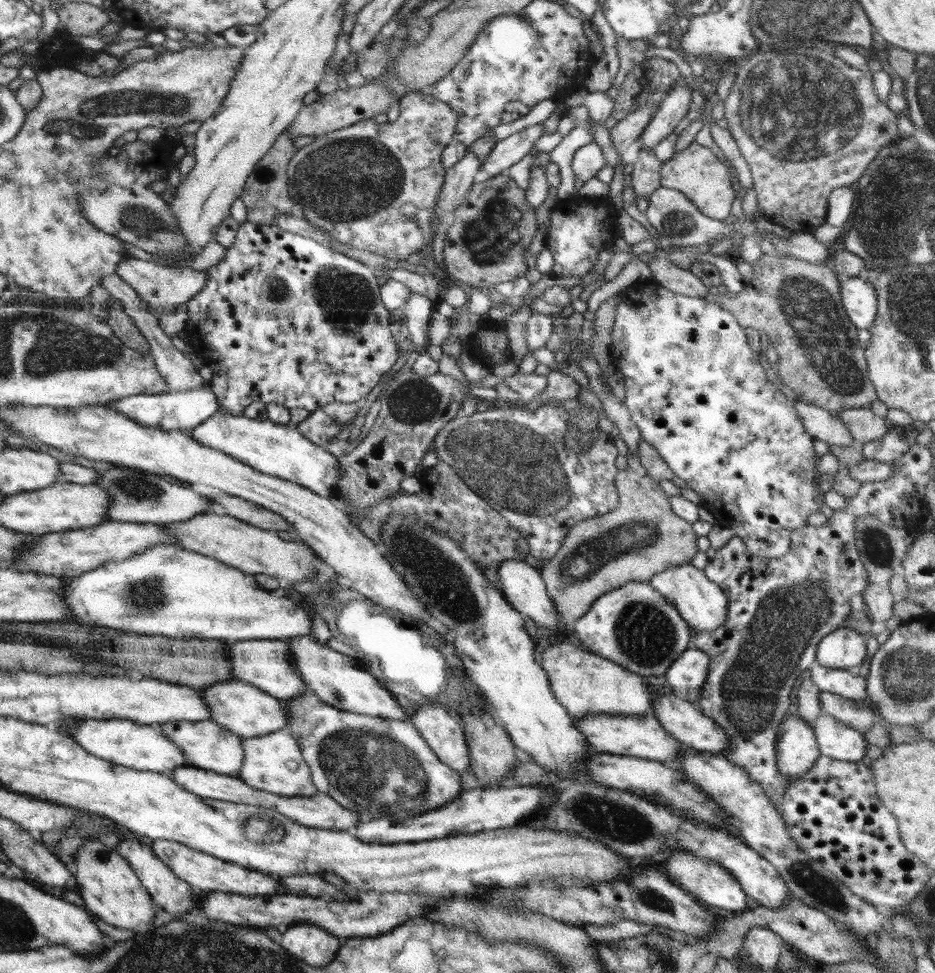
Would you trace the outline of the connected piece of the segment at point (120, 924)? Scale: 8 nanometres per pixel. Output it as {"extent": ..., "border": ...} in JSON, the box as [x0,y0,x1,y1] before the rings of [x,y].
{"extent":[74,839,156,933],"border":[[[86,839],[83,847],[80,847],[74,855],[76,861],[75,881],[78,892],[84,900],[85,908],[91,910],[94,916],[118,928],[126,928],[132,932],[142,933],[153,926],[153,918],[156,914],[153,900],[147,887],[143,886],[142,880],[138,877],[132,867],[127,863],[115,848],[110,848],[99,839]]]}

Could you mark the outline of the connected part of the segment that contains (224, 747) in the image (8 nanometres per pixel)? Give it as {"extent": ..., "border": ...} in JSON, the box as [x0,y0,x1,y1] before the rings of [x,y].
{"extent":[161,720,244,775],"border":[[[202,720],[202,722],[168,722],[161,726],[162,733],[184,753],[186,763],[190,766],[234,775],[244,764],[244,751],[242,751],[241,745],[243,737],[222,729],[214,722],[209,720]]]}

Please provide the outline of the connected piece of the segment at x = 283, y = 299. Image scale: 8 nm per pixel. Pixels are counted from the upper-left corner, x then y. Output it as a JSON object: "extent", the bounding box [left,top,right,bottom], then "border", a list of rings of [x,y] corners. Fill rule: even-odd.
{"extent":[186,221,399,415],"border":[[[245,221],[240,224],[238,235],[232,246],[226,249],[226,256],[216,266],[210,266],[206,270],[206,275],[208,275],[206,286],[198,291],[198,294],[192,295],[187,302],[188,321],[186,330],[192,353],[196,354],[198,358],[202,358],[203,366],[208,366],[212,370],[213,375],[209,385],[215,392],[217,401],[232,415],[242,414],[243,408],[254,401],[260,401],[264,404],[276,403],[285,406],[287,409],[305,408],[310,411],[322,408],[331,402],[362,402],[398,359],[399,354],[395,338],[388,327],[392,317],[391,313],[394,312],[390,312],[382,302],[381,287],[377,281],[379,274],[362,262],[334,252],[327,246],[315,242],[312,238],[305,238],[300,234],[284,231],[275,225],[260,225]]]}

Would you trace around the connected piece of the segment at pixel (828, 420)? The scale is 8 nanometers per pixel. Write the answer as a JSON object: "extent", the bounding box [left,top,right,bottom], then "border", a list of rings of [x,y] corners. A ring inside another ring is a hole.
{"extent":[792,400,853,445],"border":[[[792,400],[792,404],[800,415],[806,432],[812,438],[822,440],[828,445],[853,445],[853,436],[848,427],[830,411],[801,400]]]}

